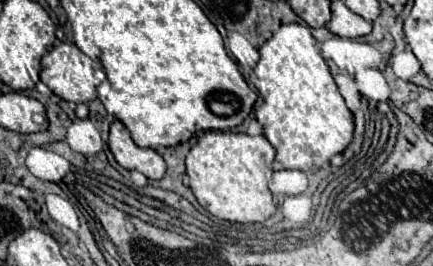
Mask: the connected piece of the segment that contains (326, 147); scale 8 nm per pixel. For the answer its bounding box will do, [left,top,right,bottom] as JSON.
[250,23,354,171]

